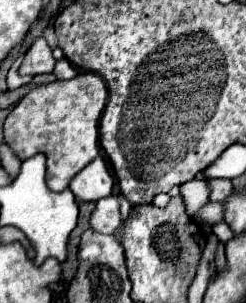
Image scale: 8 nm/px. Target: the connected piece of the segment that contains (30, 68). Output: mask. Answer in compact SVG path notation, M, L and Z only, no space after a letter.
M39 37L33 47L27 51L25 61L21 65L23 75L39 75L39 73L51 73L55 67L55 59L51 55L51 47L43 37Z

